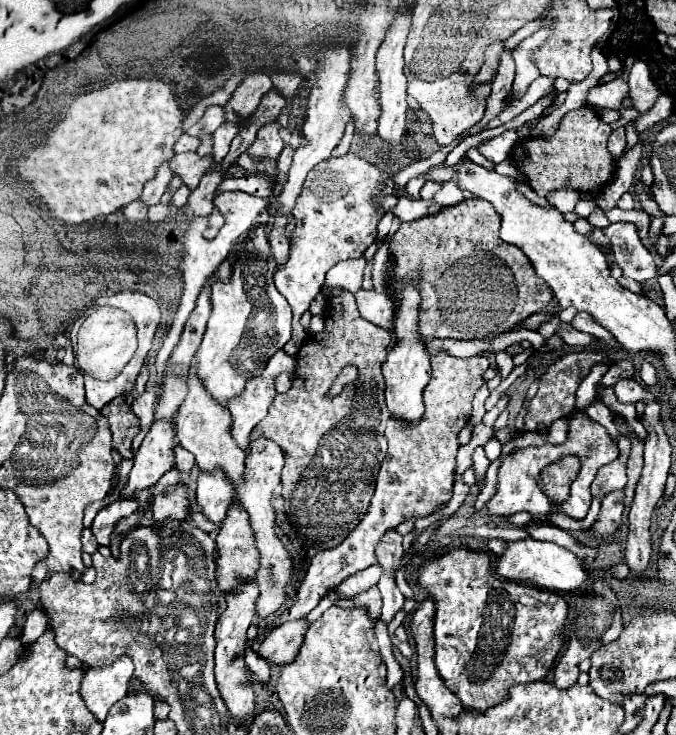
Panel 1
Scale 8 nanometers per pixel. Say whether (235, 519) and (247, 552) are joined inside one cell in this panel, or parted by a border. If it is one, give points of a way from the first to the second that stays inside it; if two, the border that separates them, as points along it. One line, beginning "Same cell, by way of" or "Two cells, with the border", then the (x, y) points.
Same cell, by way of (246, 536)

